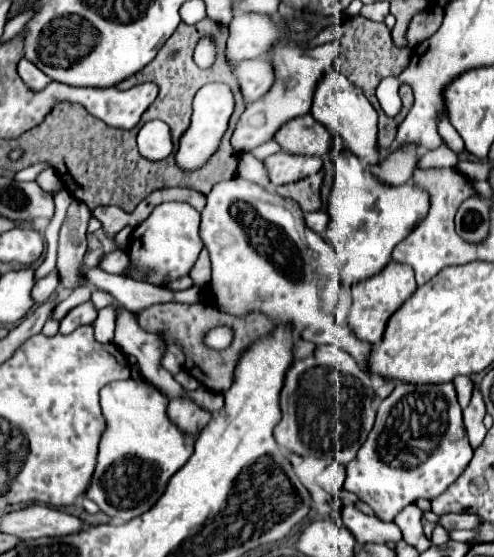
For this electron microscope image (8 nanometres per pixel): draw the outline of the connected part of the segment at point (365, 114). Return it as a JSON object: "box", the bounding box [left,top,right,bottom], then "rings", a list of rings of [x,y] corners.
{"box":[311,69,379,165],"rings":[[[337,69],[331,71],[331,75],[325,75],[321,83],[317,85],[317,93],[313,97],[311,115],[325,127],[329,127],[333,133],[337,133],[341,139],[345,139],[349,151],[357,155],[365,165],[379,165],[379,145],[377,145],[377,111],[373,105],[365,99],[365,95],[359,91],[359,87],[351,85]]]}

